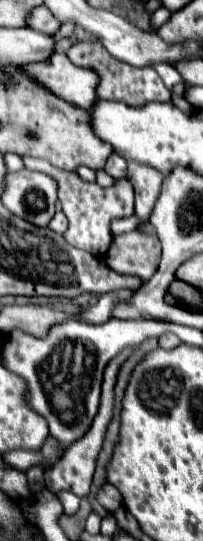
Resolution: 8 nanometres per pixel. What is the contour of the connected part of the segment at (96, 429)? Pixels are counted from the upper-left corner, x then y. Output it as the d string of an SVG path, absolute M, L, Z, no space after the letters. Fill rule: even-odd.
M127 347L123 349L117 357L111 359L111 363L105 367L105 373L103 373L103 389L101 389L101 405L99 405L99 413L95 417L95 421L91 423L91 429L81 437L77 439L75 443L71 443L63 455L63 459L47 469L45 473L45 479L47 479L47 489L53 491L53 493L59 493L61 489L85 489L85 497L89 495L89 485L91 485L91 479L93 479L93 473L95 473L95 461L97 461L97 455L101 451L101 445L103 445L103 437L105 437L105 431L107 431L107 425L111 421L111 415L113 415L113 387L115 387L115 381L117 381L117 373L119 373L119 367L125 363L125 359L135 351L137 347ZM89 465L91 465L91 475L89 475Z

